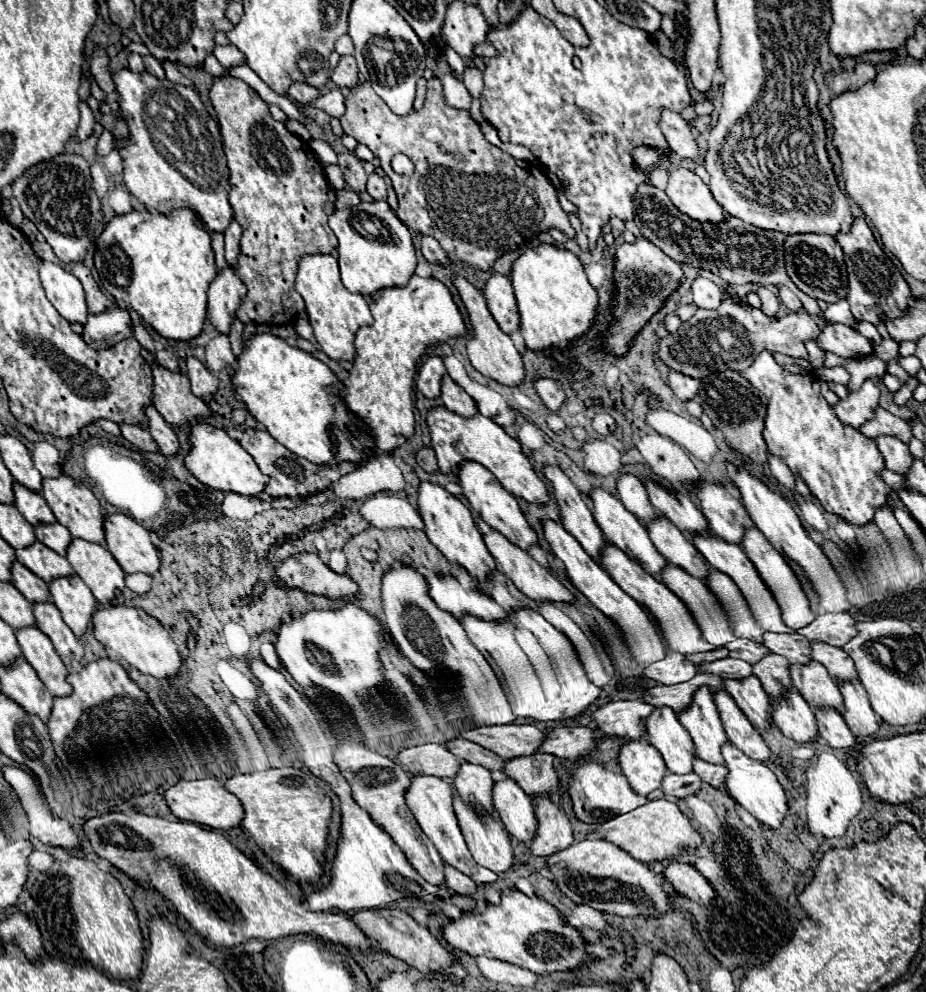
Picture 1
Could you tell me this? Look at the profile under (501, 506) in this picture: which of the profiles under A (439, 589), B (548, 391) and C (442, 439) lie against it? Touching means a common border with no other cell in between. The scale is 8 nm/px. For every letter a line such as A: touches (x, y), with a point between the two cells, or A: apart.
A: apart
B: apart
C: touches (493, 475)

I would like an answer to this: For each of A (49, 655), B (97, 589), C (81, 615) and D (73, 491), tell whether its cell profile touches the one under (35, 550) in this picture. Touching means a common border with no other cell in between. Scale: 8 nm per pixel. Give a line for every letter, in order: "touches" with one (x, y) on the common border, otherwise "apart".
A: apart
B: touches (71, 565)
C: touches (61, 577)
D: apart

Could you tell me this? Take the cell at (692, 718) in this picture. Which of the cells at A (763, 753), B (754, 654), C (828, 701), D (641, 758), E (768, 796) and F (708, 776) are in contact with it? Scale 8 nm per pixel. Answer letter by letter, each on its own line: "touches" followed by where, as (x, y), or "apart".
A: touches (720, 717)
B: apart
C: apart
D: apart
E: touches (721, 752)
F: touches (709, 761)

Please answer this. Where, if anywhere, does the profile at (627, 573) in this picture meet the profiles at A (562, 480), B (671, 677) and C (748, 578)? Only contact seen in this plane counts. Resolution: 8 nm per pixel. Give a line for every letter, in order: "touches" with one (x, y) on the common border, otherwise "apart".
A: touches (601, 552)
B: touches (677, 651)
C: apart

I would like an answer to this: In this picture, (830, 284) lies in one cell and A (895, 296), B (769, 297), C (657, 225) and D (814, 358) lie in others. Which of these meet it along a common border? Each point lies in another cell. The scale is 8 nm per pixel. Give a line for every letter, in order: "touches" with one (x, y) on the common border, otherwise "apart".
A: touches (845, 264)
B: apart
C: touches (789, 276)
D: apart

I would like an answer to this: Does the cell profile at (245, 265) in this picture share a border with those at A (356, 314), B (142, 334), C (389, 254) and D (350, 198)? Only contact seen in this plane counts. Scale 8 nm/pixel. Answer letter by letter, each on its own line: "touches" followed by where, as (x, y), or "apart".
A: touches (296, 275)
B: apart
C: touches (331, 228)
D: touches (335, 200)

